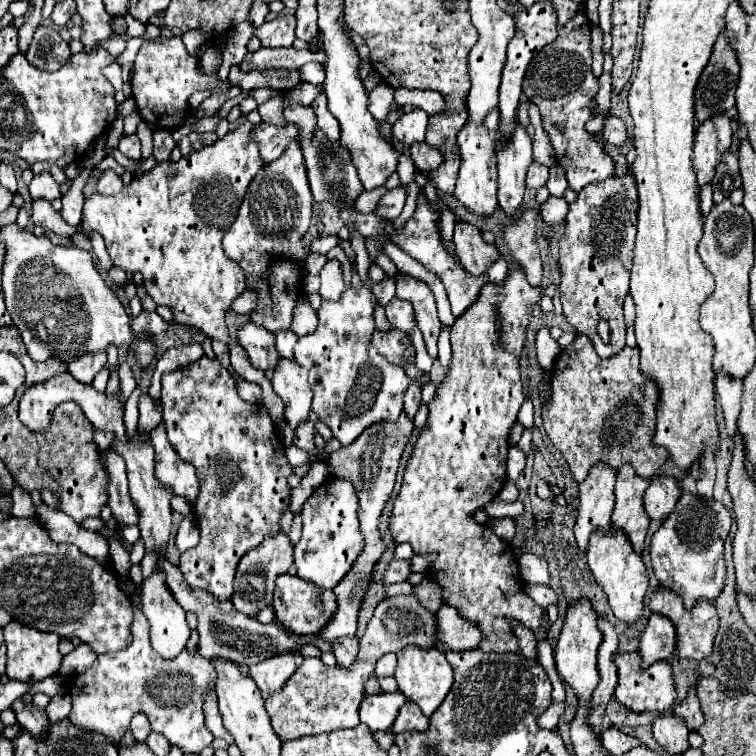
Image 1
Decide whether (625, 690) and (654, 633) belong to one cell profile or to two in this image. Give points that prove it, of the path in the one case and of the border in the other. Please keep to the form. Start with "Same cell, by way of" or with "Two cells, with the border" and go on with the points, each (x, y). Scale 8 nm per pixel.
Two cells, with the border (639, 652), (639, 654), (642, 656), (643, 666), (645, 667), (649, 667), (650, 665), (657, 663), (658, 661), (670, 661)

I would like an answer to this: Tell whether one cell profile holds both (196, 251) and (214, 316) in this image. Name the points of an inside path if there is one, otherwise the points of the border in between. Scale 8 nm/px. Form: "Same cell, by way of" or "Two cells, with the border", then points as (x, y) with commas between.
Same cell, by way of (212, 307)

